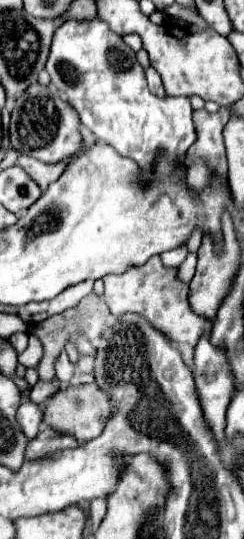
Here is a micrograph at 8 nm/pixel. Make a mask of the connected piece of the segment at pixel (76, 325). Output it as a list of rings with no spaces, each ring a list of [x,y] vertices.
[[[92,292],[90,296],[86,296],[78,306],[74,308],[68,308],[64,310],[62,314],[54,314],[52,318],[48,318],[46,322],[40,322],[40,326],[30,326],[30,332],[38,336],[40,342],[44,344],[44,354],[42,362],[38,364],[38,374],[40,374],[40,380],[52,380],[54,378],[54,360],[58,358],[60,352],[64,350],[68,338],[76,332],[84,334],[88,340],[98,340],[100,334],[102,334],[102,328],[104,328],[104,322],[108,318],[108,306],[106,302],[102,300],[100,294]]]

